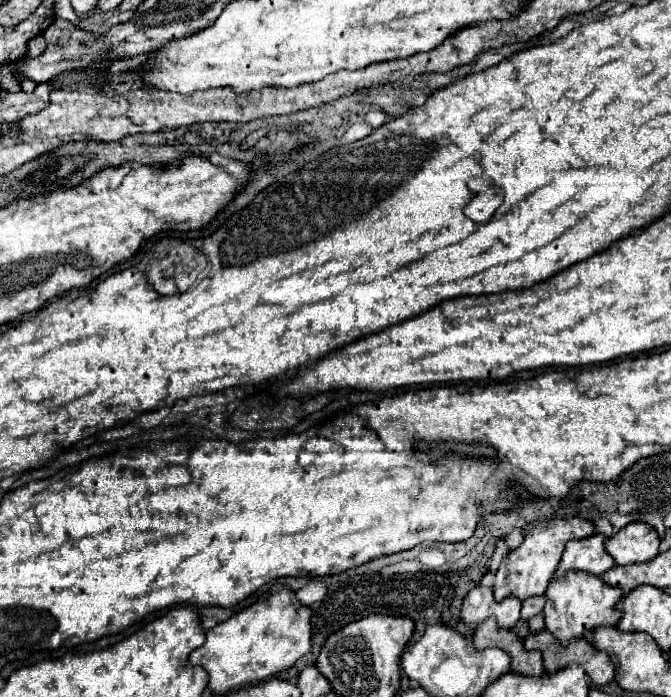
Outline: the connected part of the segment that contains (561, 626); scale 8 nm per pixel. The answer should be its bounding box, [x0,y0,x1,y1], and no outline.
[544,571,622,643]

